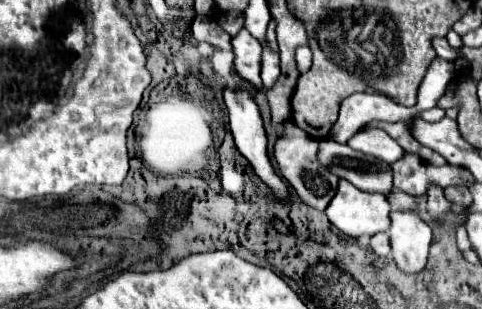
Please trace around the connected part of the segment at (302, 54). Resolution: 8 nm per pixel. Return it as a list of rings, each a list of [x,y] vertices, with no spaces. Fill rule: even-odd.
[[[297,47],[295,49],[295,63],[297,63],[297,71],[299,73],[307,73],[311,67],[311,51],[309,47]]]

